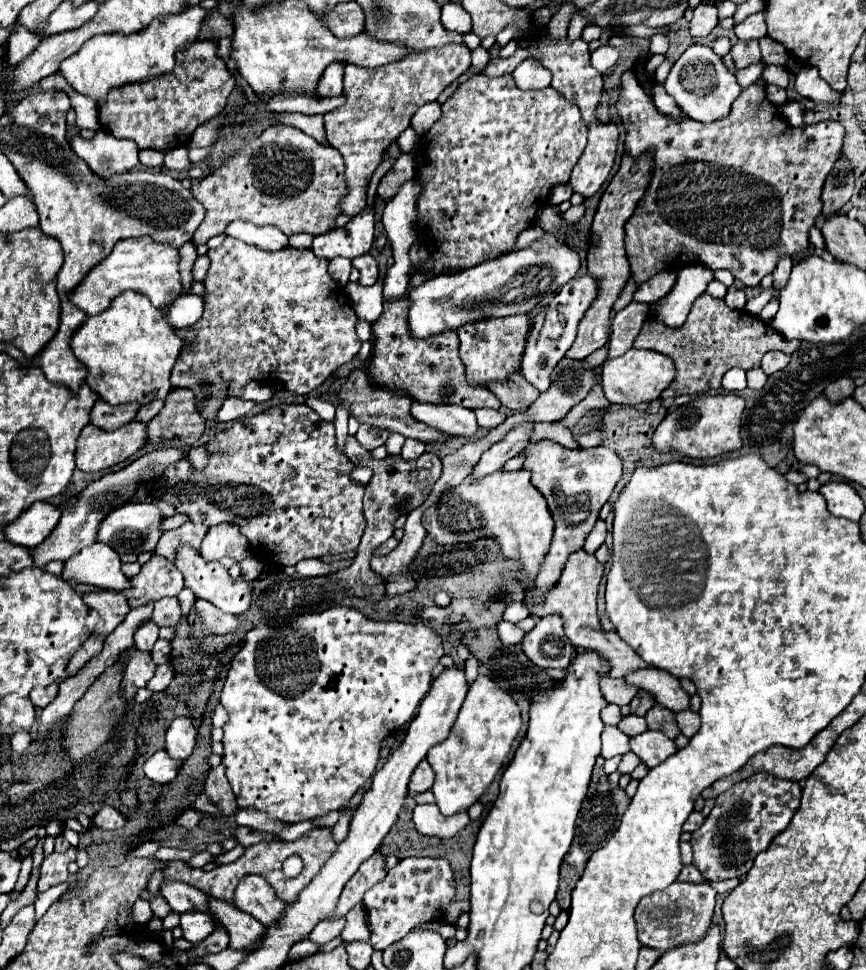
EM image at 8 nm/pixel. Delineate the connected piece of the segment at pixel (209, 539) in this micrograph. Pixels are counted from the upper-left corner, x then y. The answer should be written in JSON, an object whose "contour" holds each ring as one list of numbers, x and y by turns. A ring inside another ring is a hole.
{"contour":[[219,524,211,526,205,534,199,554,205,560,221,560,223,556,231,556,241,562,249,556,249,544,235,524]]}

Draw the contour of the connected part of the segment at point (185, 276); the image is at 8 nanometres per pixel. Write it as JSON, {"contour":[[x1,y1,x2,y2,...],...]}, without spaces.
{"contour":[[187,242,185,246,179,248,181,252,181,282,183,282,183,292,189,292,191,284,193,284,193,276,191,276,191,268,193,262,197,258,197,246,193,246,193,242]]}

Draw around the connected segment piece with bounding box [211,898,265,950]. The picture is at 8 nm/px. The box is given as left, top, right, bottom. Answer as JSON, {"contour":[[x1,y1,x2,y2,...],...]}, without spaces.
{"contour":[[211,898,213,900,213,916,217,916,217,920,221,920,221,926,229,932,231,948,247,948,253,942,257,942,261,938,261,934,265,932,265,926,259,920,253,920,253,916,245,914,245,912,237,912,237,908,233,904,225,904,223,900]]}

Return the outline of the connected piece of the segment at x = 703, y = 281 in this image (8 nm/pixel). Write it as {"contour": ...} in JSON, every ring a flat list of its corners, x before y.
{"contour":[[687,264,679,270,677,282,673,290,661,298,661,302,653,304,651,310,655,316,661,318,661,322,677,328,685,324,691,304,697,296,701,296,707,288,707,284,713,280,713,270,703,264]]}

